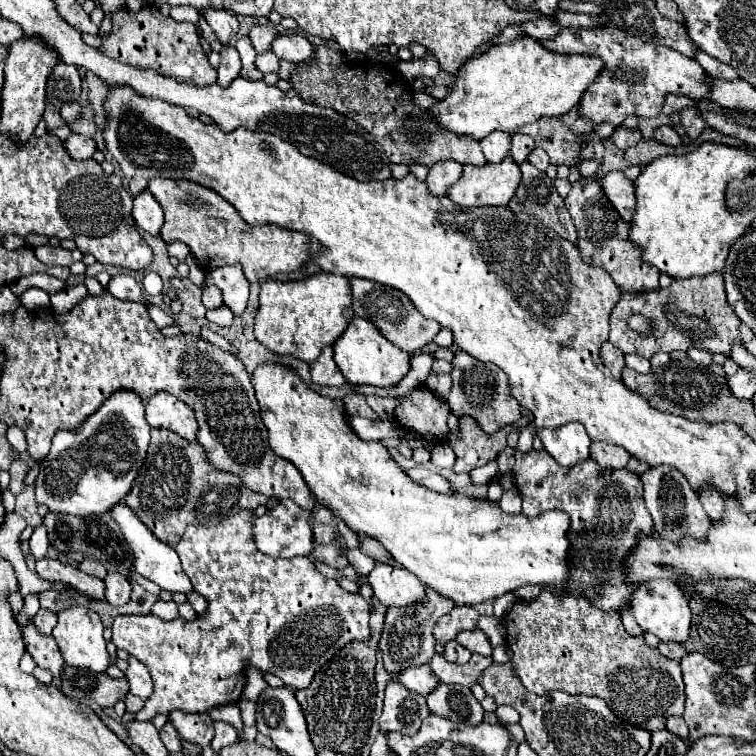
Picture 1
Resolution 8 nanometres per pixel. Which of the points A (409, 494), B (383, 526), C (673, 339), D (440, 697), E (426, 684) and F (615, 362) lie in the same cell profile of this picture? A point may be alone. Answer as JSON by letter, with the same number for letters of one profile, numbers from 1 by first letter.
{"A":1,"B":1,"C":2,"D":3,"E":4,"F":5}

